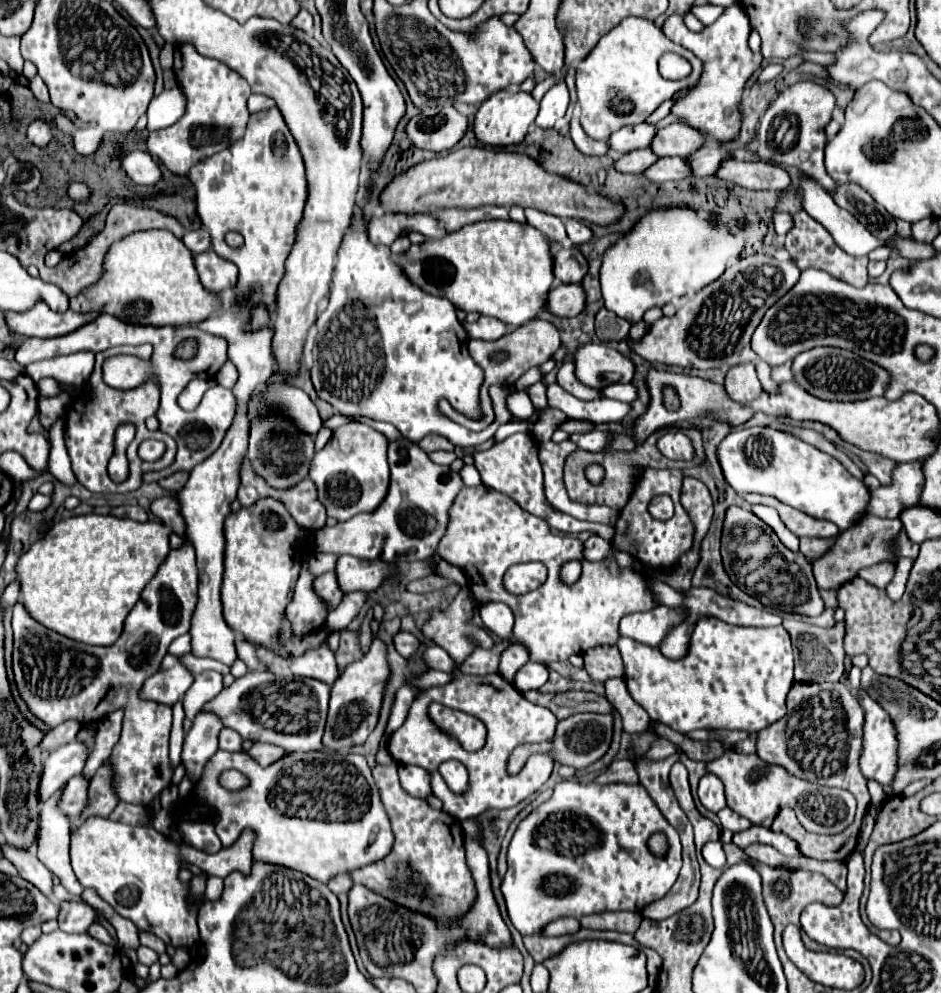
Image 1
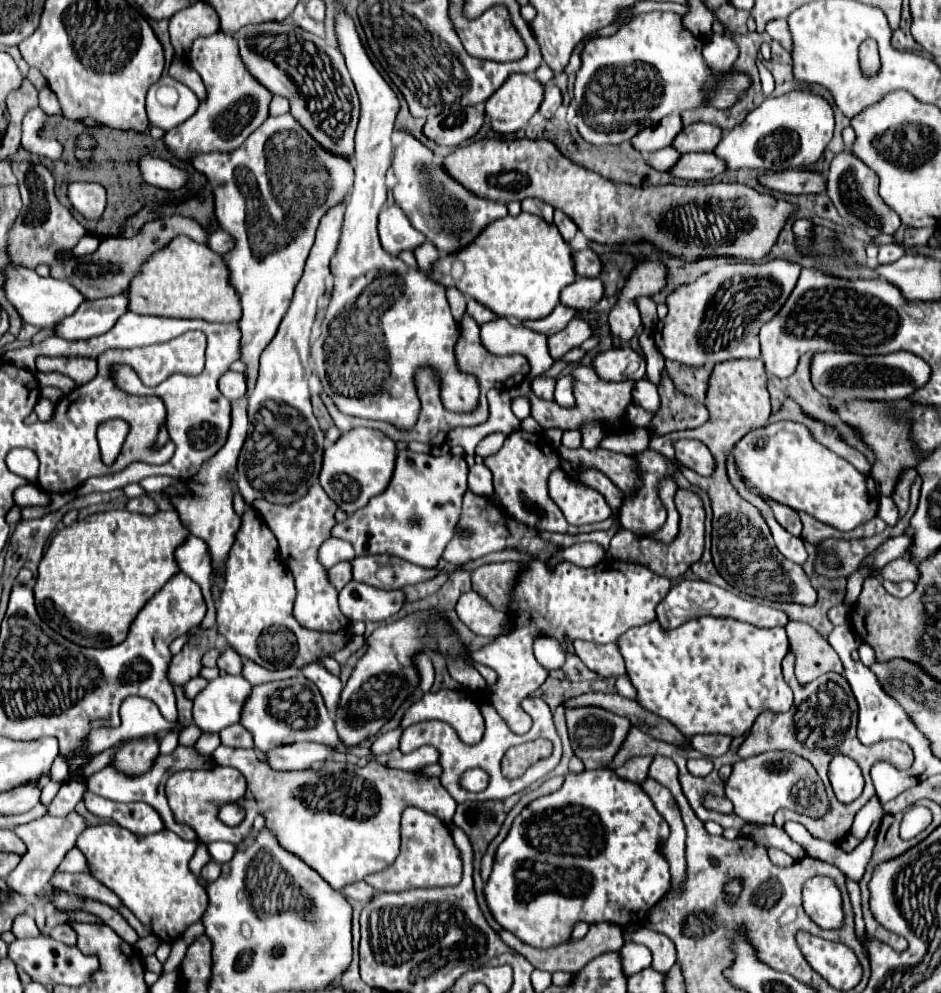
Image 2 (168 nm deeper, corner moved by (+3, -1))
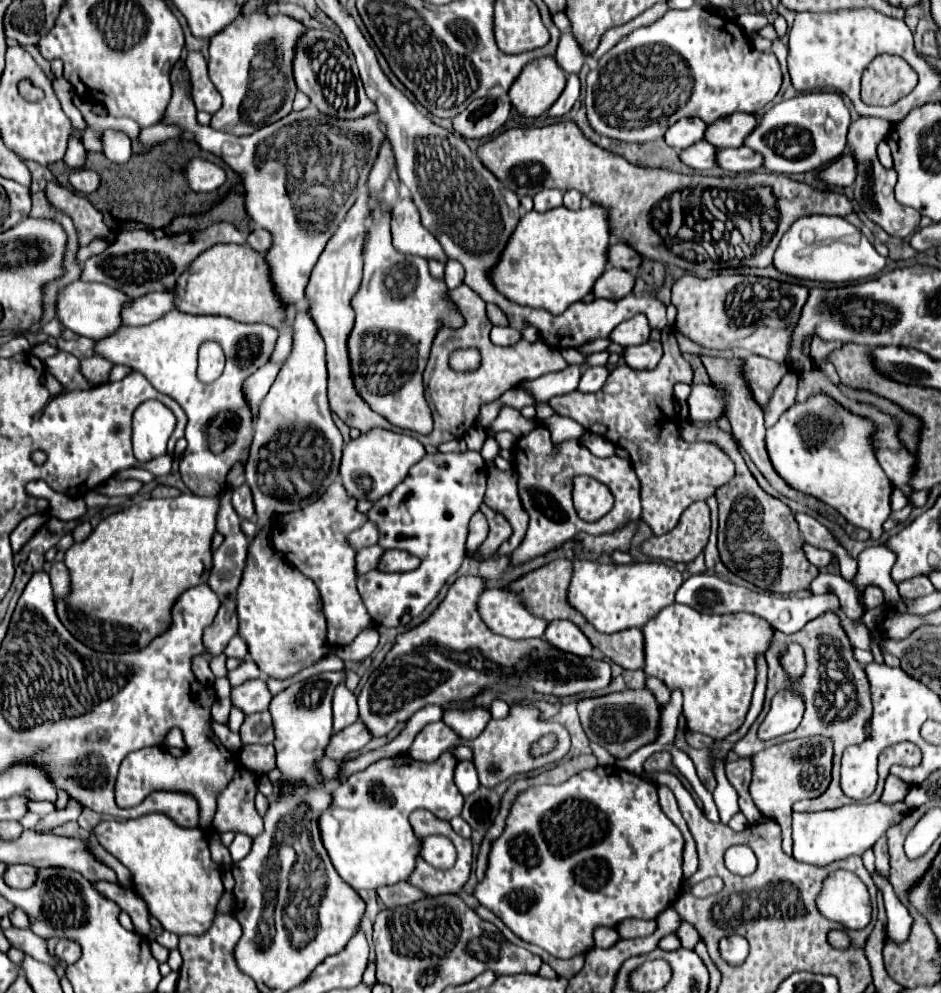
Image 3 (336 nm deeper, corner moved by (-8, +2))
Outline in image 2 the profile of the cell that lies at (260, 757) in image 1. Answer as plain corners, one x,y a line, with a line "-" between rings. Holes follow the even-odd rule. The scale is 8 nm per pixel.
294,743
284,745
274,751
268,751
268,765
276,771
302,771
314,765
320,765
322,761
330,759
334,755
334,747
320,745
320,743

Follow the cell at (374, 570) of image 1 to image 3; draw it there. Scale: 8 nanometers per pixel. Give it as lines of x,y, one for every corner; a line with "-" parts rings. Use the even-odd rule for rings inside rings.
387,550
381,556
379,566
377,566
379,572
389,572
389,574
411,572
415,568
419,568
419,558
411,556
409,552
403,552
403,550

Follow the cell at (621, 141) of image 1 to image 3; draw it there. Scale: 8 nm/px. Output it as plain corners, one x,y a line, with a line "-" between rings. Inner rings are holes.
683,118
677,124
673,124
667,134
665,134
665,142
675,148
675,150
683,150
689,148
691,144
703,140
703,132
705,132
707,124
699,118

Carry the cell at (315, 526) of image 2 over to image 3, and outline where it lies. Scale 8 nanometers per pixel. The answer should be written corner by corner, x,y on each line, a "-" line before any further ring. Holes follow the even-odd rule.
333,482
321,498
305,508
279,514
271,528
273,546
281,550
301,574
315,582
327,618
327,642
335,648
353,642
365,626
373,624
355,586
355,550
347,546
347,534
367,522
365,514
355,510
355,504
355,498
343,490
341,482

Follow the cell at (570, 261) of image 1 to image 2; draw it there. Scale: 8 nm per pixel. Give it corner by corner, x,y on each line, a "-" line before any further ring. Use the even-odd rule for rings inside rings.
592,249
576,251
576,273
580,277
598,277
602,271
602,261

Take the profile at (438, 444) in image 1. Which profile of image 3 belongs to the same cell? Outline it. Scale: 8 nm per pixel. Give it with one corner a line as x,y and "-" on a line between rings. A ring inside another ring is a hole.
474,426
466,434
464,440
469,450
480,451
486,438
485,429
481,426

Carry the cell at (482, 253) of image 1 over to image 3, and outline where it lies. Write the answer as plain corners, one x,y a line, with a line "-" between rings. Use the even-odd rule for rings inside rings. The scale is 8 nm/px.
565,206
547,210
547,212
527,212
521,216
515,232
511,234
505,250
501,252
499,262
489,270
493,286
511,302
527,308
543,308
551,314
561,314
573,302
579,302
585,294
591,292
595,280
603,274
607,266
607,242
609,242
609,222
607,210
599,206
581,208
577,212
567,210

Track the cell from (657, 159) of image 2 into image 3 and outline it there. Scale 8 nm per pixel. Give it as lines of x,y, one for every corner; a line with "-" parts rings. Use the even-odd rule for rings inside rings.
701,140
699,144
693,144
685,150
681,150
679,158
689,168
693,168
697,172
707,172
707,170
715,168
715,146

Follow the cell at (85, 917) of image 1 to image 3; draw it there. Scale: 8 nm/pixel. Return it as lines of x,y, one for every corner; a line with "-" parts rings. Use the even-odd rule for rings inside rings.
59,938
55,952
57,952
59,958
63,958
67,964
73,964
73,962
77,962
79,956
81,956
81,946
79,946
75,940

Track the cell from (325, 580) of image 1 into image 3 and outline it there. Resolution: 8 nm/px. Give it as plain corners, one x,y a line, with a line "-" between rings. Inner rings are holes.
371,546
371,548
359,550
357,556
355,556
355,562
357,562
357,566
355,566
355,568
357,568
357,574
365,574
365,572
373,570
373,568
377,566
379,556
381,556
383,552
385,552
385,550
379,548
379,546

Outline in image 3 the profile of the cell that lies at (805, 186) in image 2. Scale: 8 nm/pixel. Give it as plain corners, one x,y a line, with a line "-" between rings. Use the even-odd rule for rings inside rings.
839,156
837,160
833,160
827,168
823,168
817,174
819,180
823,180
825,184
831,186
849,186
855,178
855,160
853,156

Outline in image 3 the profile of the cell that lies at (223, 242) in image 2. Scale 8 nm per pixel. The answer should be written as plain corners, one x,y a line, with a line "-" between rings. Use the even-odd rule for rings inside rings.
255,226
253,232
247,236
247,244
249,244
251,248
255,248
257,252
265,252
265,250
271,246
271,236
269,236
269,232
265,232
263,228

